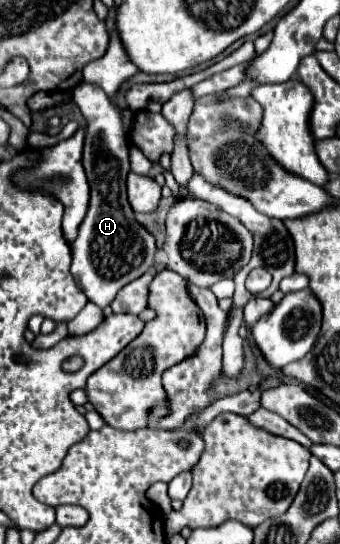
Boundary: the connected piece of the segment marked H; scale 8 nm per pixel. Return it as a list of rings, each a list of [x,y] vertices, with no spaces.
[[[82,83],[74,89],[74,103],[86,119],[82,163],[90,183],[90,209],[78,229],[78,237],[70,245],[70,272],[86,297],[104,309],[114,301],[124,285],[152,269],[156,241],[136,221],[126,197],[126,175],[130,171],[128,137],[124,137],[120,127],[118,109],[108,101],[100,87],[90,83]]]

